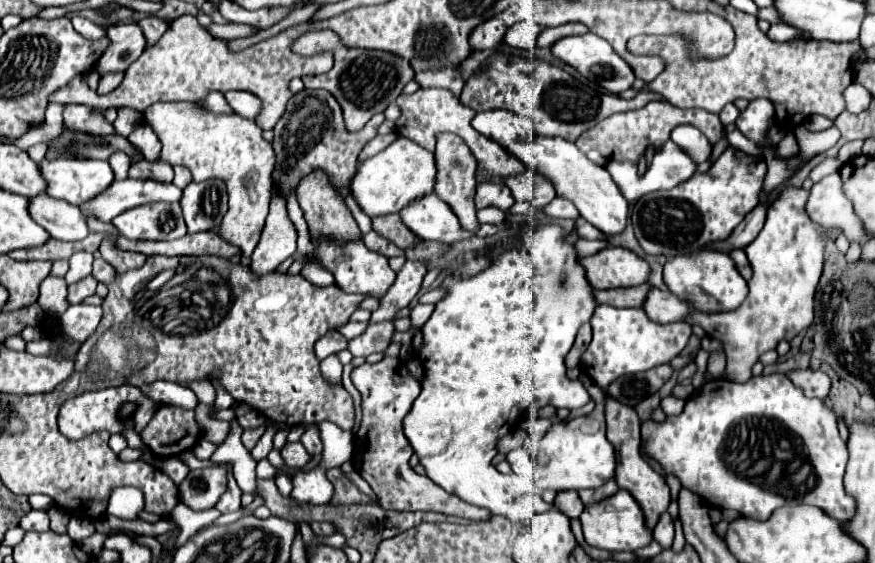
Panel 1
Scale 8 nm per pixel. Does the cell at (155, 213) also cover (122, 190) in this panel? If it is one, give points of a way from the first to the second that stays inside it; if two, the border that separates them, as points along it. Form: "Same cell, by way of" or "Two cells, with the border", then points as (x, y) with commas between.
Two cells, with the border (112, 223), (112, 220), (115, 217), (118, 217), (121, 213), (123, 213), (123, 211), (134, 209), (139, 205), (151, 204), (152, 202), (180, 202)

